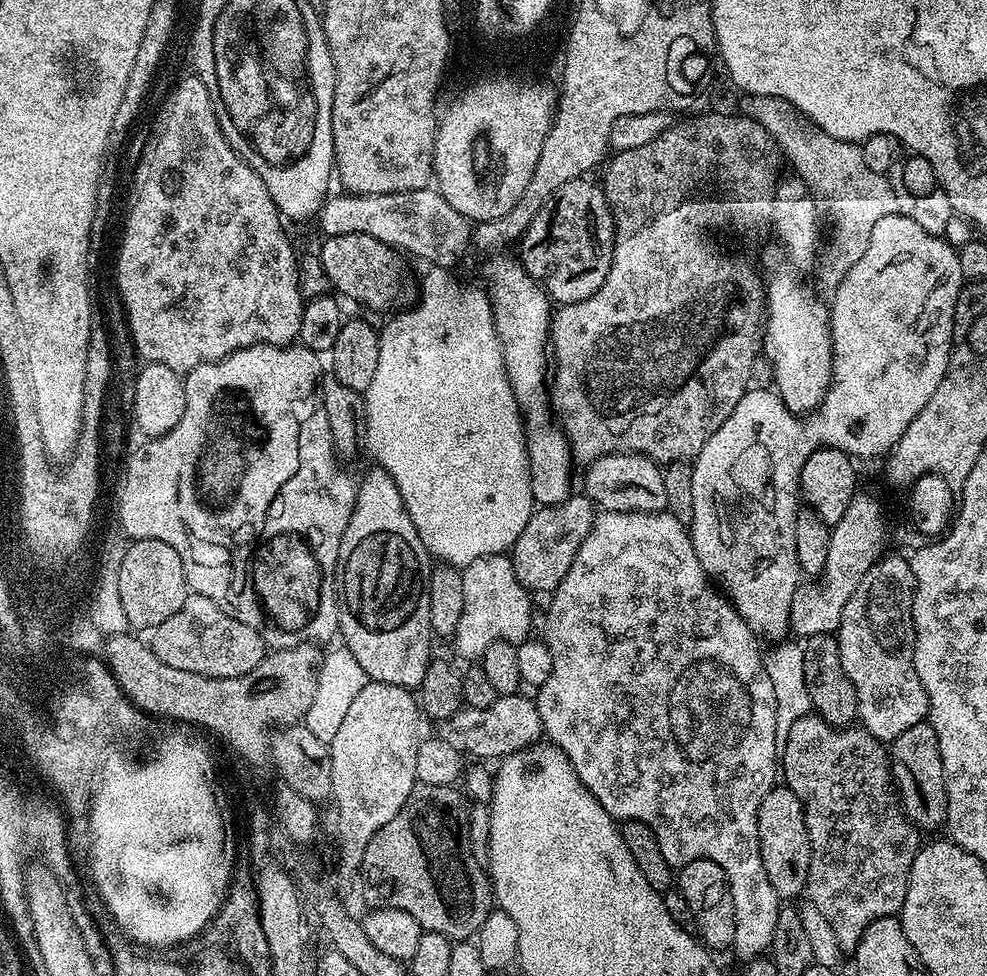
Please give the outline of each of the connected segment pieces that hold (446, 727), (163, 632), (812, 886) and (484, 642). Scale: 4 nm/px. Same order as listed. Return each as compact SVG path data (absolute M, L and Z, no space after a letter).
M524 694L497 696L493 704L485 708L465 706L448 720L439 721L438 728L439 739L454 746L454 750L465 757L479 758L484 762L496 762L520 752L523 748L531 748L542 736L536 701L529 697L527 700Z
M189 594L186 602L182 602L179 610L166 618L162 626L151 629L150 636L150 647L166 666L210 678L238 678L250 674L266 655L266 645L258 630L246 626L246 622L238 622L238 618L222 611L210 598L195 594Z
M809 714L790 726L778 764L782 769L783 783L804 804L804 821L812 847L807 899L822 910L841 949L848 954L855 953L870 922L899 913L906 898L908 871L922 847L921 829L909 822L896 795L889 749L862 726L836 728L821 716Z
M507 555L483 556L474 562L463 565L462 578L463 605L462 618L458 618L456 632L450 637L450 644L456 647L456 652L464 662L476 662L484 655L485 650L494 642L505 640L518 645L523 640L529 639L532 628L532 600L527 588L523 588L514 574L514 566Z

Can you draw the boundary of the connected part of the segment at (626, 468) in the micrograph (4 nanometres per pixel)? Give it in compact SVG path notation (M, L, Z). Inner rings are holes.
M611 452L587 465L583 472L583 495L597 509L606 512L662 512L668 507L661 465L648 456L640 456L637 452Z

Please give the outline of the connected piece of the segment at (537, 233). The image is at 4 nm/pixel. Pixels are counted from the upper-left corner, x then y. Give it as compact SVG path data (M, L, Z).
M580 177L558 188L522 235L518 259L555 303L577 304L597 293L613 262L613 216L599 183Z

